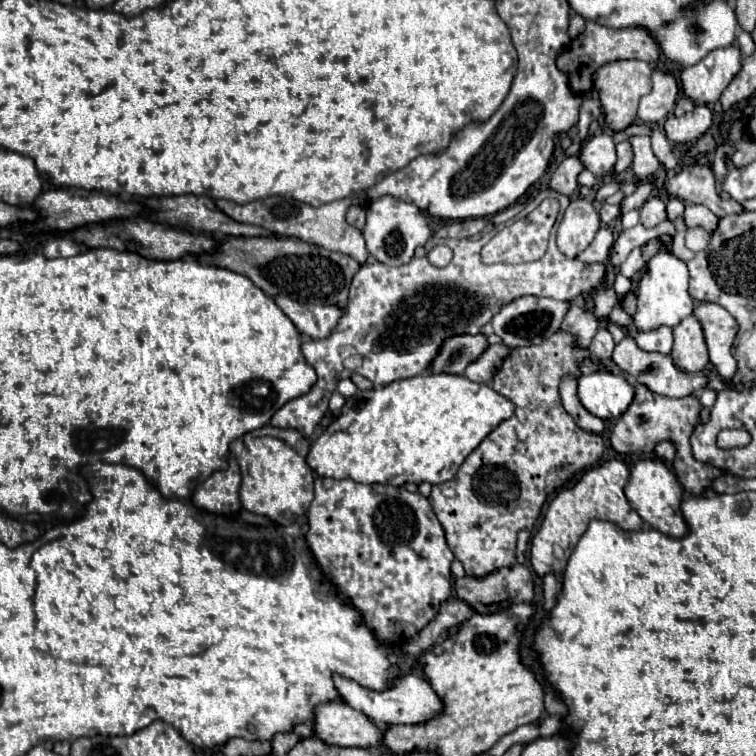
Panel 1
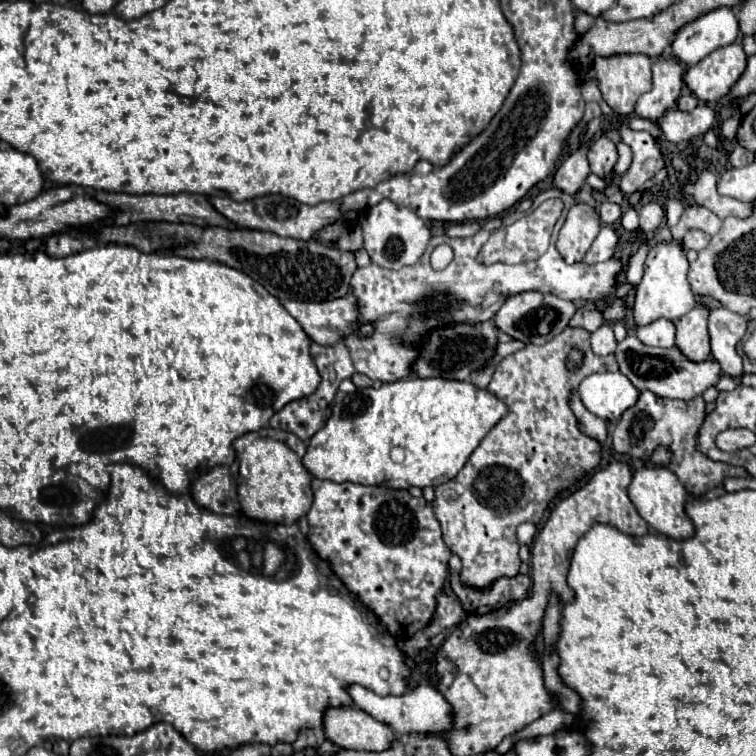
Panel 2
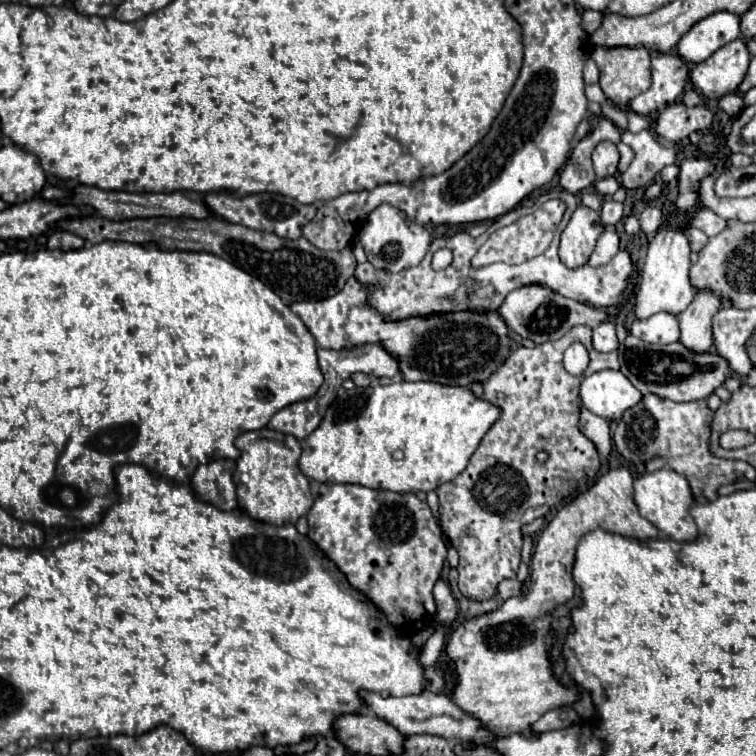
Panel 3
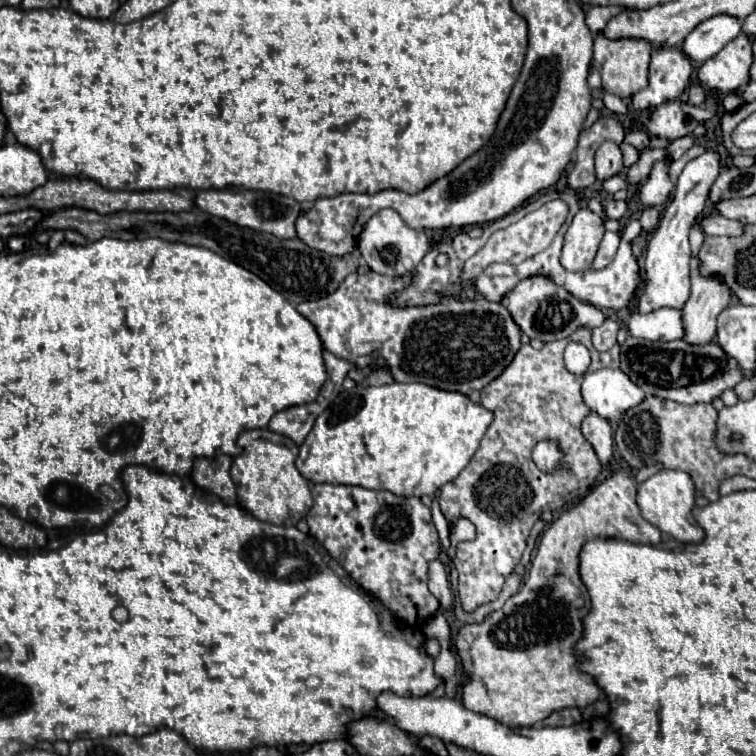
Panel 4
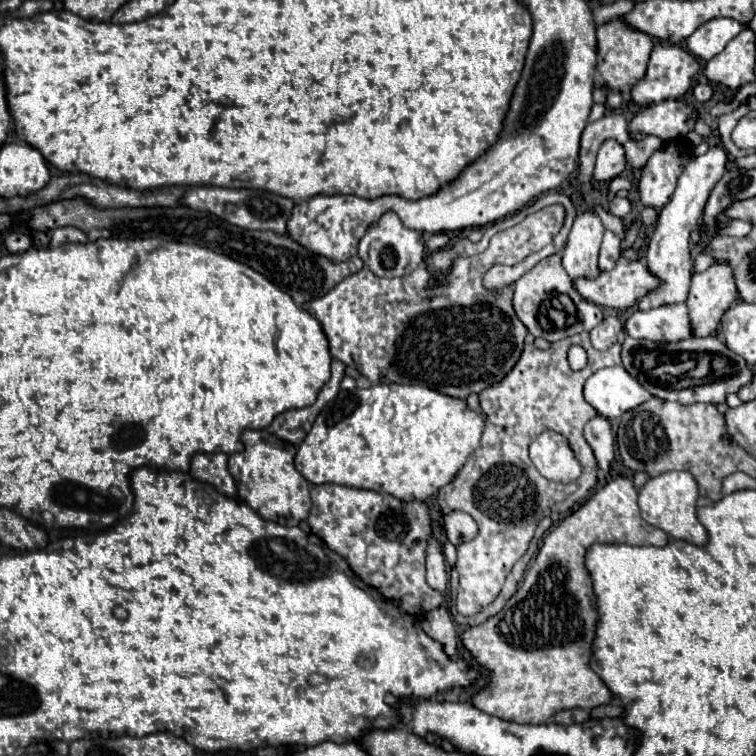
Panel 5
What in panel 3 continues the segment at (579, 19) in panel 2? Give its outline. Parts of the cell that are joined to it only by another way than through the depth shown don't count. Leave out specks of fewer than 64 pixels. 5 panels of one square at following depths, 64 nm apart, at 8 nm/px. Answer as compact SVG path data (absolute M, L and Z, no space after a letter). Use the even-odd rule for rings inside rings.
M584 10L582 12L582 22L580 22L580 26L588 32L588 34L592 34L598 26L600 26L600 20L602 20L602 12L594 12L594 10Z

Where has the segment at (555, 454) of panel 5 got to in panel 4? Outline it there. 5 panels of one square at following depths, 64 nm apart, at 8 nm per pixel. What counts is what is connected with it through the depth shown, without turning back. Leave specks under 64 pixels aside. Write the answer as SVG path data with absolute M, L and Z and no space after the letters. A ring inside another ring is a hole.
M546 440L546 442L538 442L532 450L532 460L534 464L542 470L542 472L552 472L554 466L558 464L558 460L562 458L562 452L556 448L554 442Z

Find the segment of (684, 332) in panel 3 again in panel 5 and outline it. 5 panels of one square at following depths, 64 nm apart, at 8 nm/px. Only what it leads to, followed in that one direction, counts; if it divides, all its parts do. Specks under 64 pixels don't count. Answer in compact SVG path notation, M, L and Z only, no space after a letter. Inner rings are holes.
M710 266L706 272L694 272L686 300L692 320L692 336L714 336L722 314L736 298L738 290L730 266Z

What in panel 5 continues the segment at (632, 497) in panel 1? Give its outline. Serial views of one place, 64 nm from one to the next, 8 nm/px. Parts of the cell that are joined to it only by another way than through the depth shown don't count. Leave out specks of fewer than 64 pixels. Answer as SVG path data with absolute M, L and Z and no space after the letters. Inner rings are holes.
M664 472L660 476L648 478L648 482L638 490L638 506L642 510L642 518L648 524L664 530L676 540L704 546L708 542L708 534L696 518L696 500L698 484L690 472Z

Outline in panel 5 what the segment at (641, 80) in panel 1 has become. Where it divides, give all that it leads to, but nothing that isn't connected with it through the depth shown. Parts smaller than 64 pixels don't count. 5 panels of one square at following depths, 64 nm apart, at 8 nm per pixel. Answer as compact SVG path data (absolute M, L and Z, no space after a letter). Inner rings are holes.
M612 20L604 26L598 26L596 30L596 44L598 44L598 64L596 70L602 76L606 88L626 94L632 90L632 84L636 84L636 80L640 80L640 76L644 76L646 66L648 66L648 58L652 52L652 38L646 36L644 32L632 30L630 26L626 26L620 20Z

